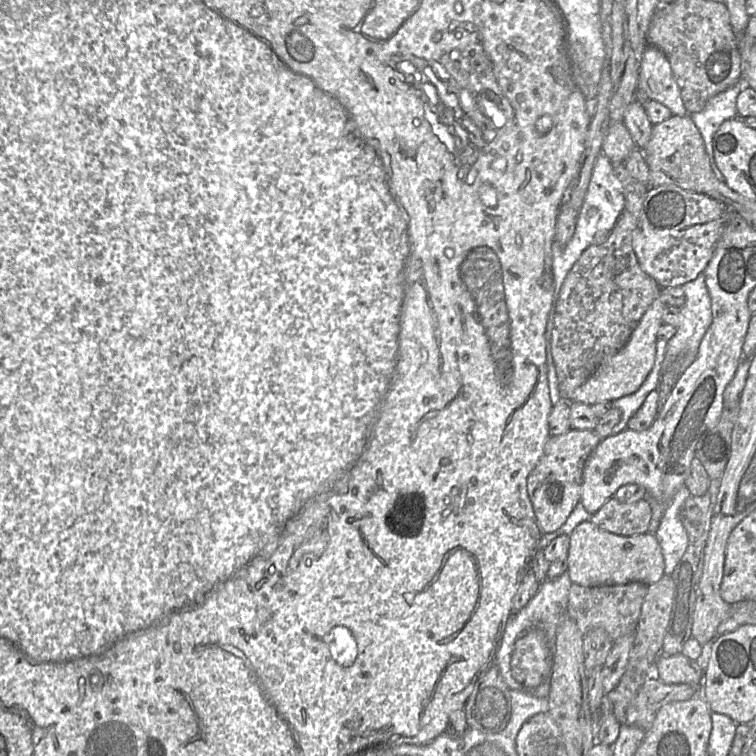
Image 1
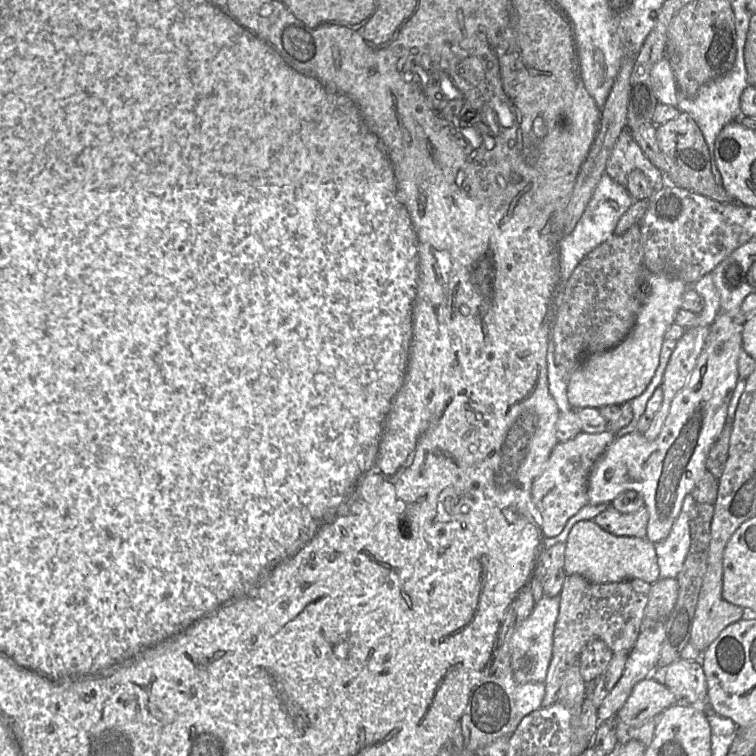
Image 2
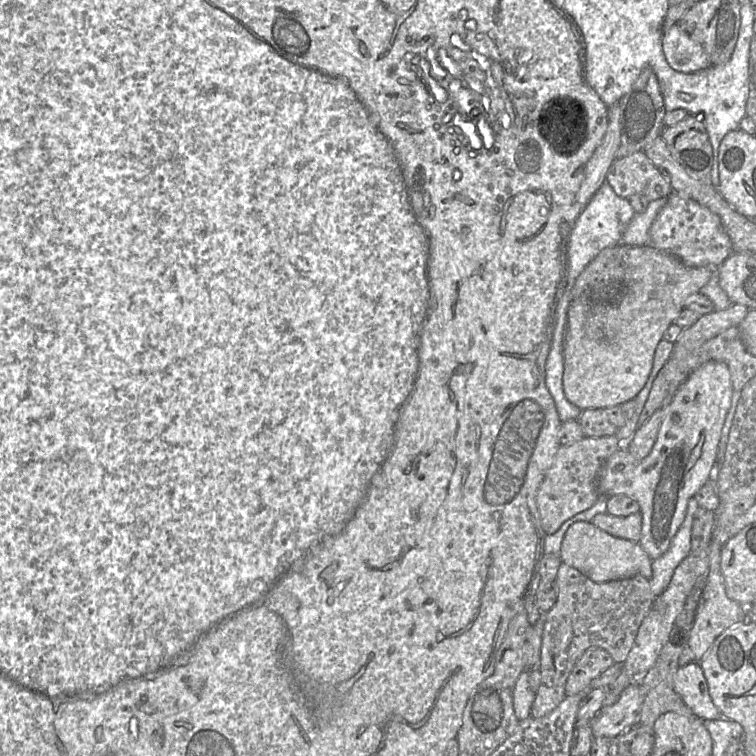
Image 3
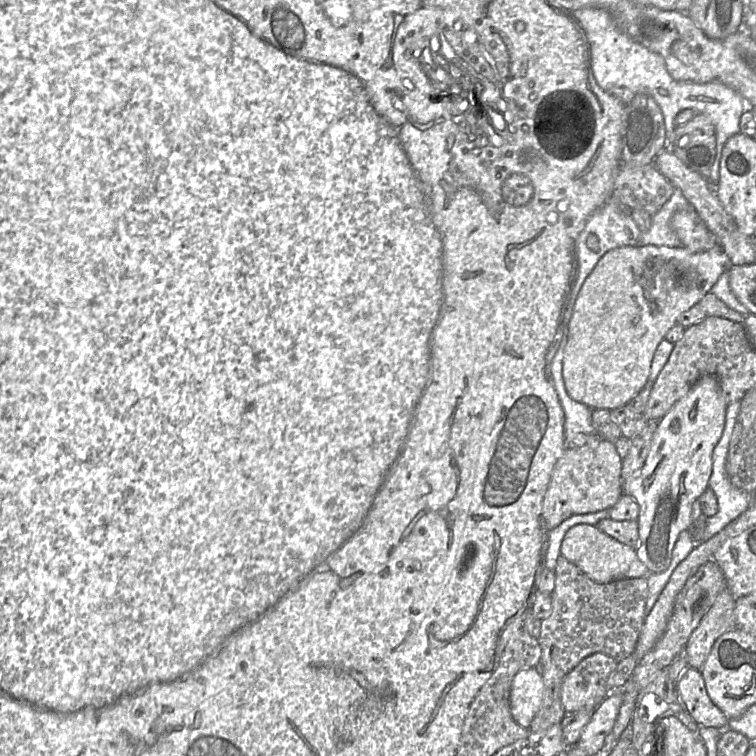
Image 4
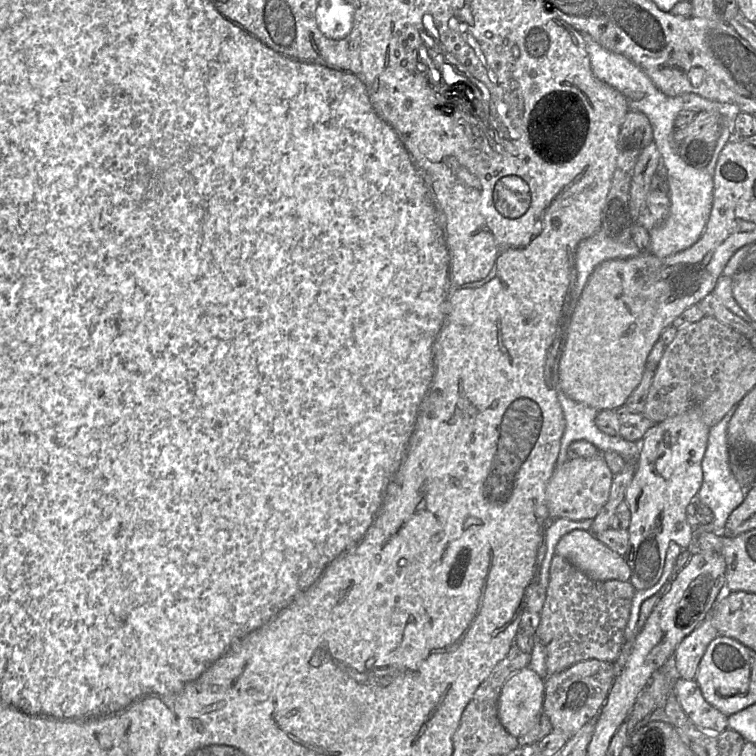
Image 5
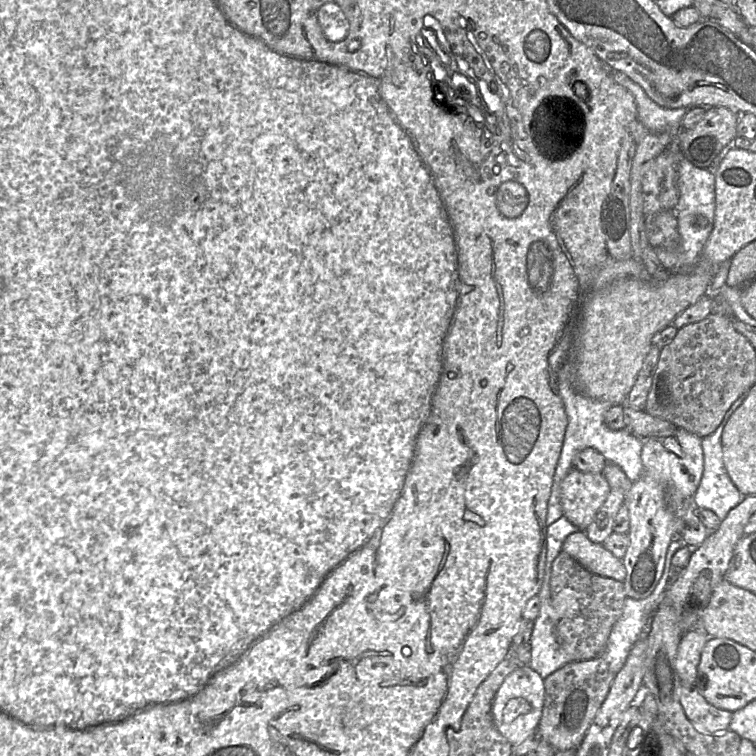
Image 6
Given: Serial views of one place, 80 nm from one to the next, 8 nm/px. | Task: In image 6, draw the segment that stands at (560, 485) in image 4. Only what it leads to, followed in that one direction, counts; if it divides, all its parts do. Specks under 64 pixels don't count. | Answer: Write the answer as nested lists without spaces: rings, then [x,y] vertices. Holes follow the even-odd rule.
[[[573,468],[560,487],[562,513],[579,531],[585,531],[610,491],[603,473],[585,473]]]

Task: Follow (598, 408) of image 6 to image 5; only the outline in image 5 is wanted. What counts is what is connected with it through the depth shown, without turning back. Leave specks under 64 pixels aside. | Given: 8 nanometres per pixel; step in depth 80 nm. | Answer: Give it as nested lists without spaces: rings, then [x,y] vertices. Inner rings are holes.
[[[563,345],[560,348],[560,351],[555,359],[552,372],[552,386],[555,388],[559,402],[562,406],[566,427],[561,441],[560,453],[557,459],[557,465],[562,465],[568,460],[568,447],[570,444],[577,440],[586,440],[592,443],[601,453],[604,452],[616,452],[618,453],[626,463],[636,463],[639,454],[640,444],[637,442],[630,442],[622,438],[620,435],[610,436],[603,431],[601,431],[596,425],[595,418],[598,411],[589,406],[583,405],[573,399],[571,399],[561,388],[560,379],[559,379],[559,368],[560,361],[563,354]]]

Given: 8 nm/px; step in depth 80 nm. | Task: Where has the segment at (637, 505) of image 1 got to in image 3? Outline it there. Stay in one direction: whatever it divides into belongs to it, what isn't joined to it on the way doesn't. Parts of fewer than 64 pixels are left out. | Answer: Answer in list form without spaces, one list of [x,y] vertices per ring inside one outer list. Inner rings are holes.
[[[640,512],[627,517],[613,516],[609,513],[598,514],[590,522],[614,537],[634,543],[638,543],[641,539],[642,515]]]

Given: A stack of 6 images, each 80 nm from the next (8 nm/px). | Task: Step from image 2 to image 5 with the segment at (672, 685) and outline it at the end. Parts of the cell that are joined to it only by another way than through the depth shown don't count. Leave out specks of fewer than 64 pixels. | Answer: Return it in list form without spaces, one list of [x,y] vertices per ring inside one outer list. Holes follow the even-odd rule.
[[[678,678],[674,692],[690,721],[704,733],[719,734],[728,729],[728,716],[704,699],[696,680]]]

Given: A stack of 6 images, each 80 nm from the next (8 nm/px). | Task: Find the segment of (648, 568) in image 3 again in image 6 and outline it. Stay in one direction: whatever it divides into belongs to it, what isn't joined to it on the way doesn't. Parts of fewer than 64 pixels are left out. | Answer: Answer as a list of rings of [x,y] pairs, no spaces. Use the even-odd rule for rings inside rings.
[[[585,531],[570,534],[563,543],[562,551],[596,575],[621,582],[625,580],[626,569],[622,559],[615,557],[602,544],[592,542]]]

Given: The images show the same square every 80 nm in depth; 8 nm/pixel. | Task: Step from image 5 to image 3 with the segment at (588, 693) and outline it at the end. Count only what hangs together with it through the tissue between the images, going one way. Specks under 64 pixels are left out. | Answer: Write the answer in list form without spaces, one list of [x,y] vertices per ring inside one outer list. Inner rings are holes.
[[[592,647],[578,659],[565,685],[566,696],[579,694],[590,688],[591,682],[609,669],[614,660],[604,649]]]

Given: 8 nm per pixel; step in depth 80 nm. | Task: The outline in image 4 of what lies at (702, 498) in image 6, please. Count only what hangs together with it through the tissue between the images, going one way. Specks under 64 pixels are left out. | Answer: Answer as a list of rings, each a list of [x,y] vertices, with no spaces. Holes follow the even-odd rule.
[[[740,401],[728,404],[723,433],[713,450],[712,473],[708,488],[717,498],[718,511],[714,516],[707,518],[702,532],[702,542],[720,532],[752,504],[752,494],[735,487],[730,482],[726,471],[729,444],[739,412]]]

